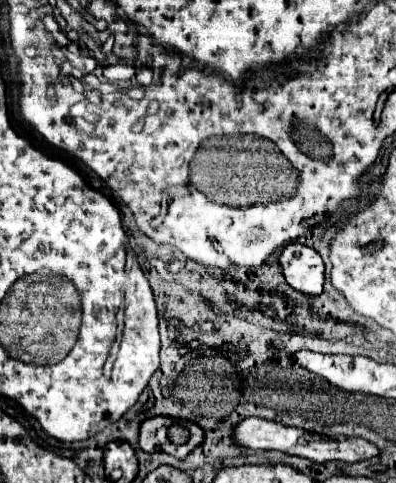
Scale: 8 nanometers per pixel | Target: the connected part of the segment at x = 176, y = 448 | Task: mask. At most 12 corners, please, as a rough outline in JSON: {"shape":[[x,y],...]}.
{"shape":[[150,417],[140,425],[140,449],[186,457],[202,441],[196,431],[186,443],[174,445],[166,437],[172,417]]}

